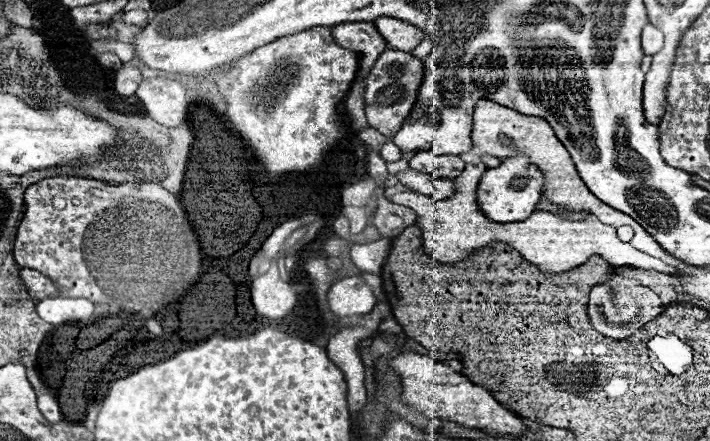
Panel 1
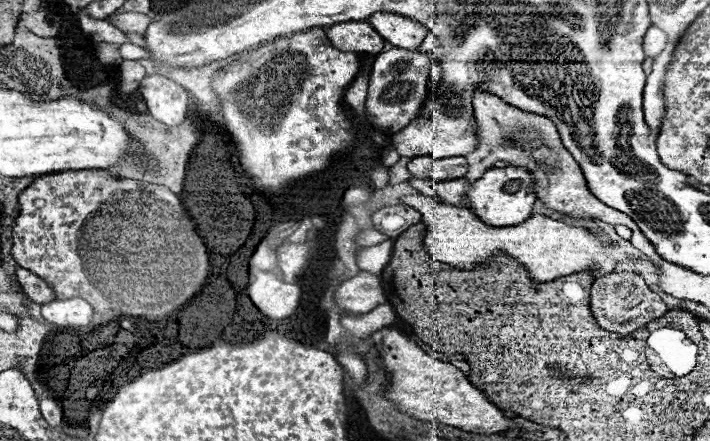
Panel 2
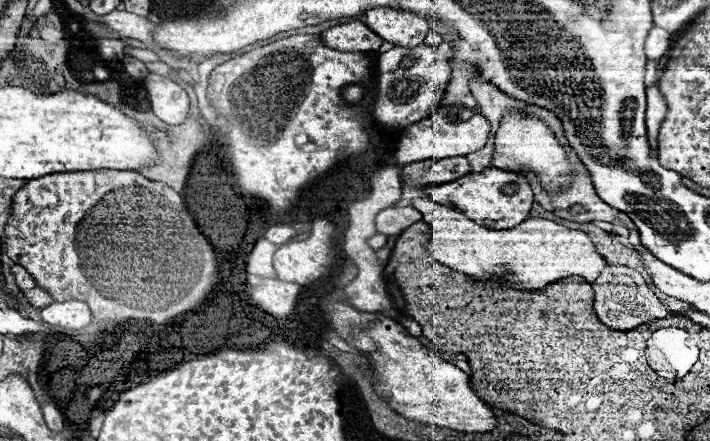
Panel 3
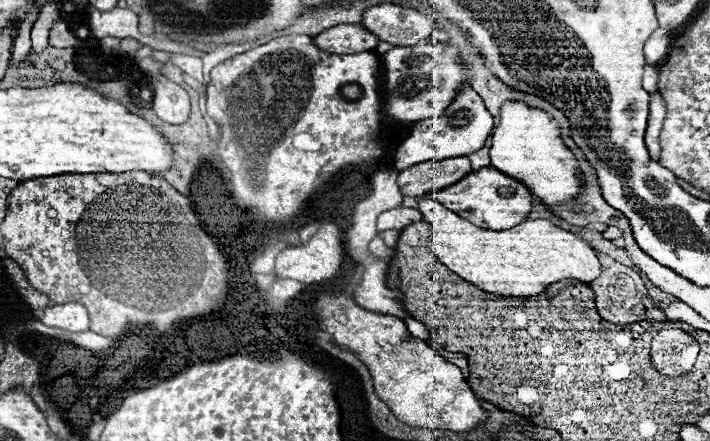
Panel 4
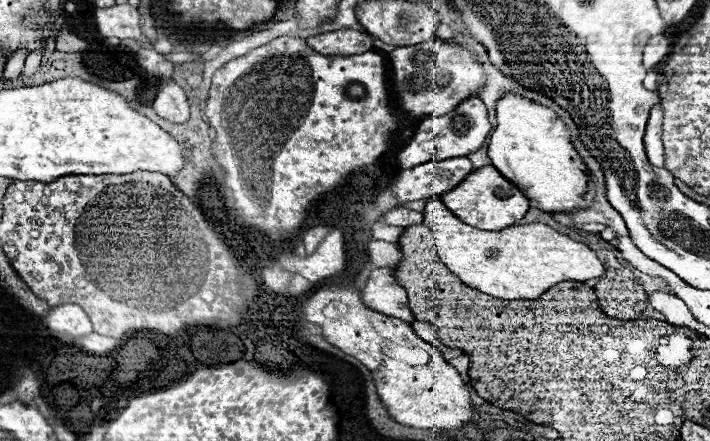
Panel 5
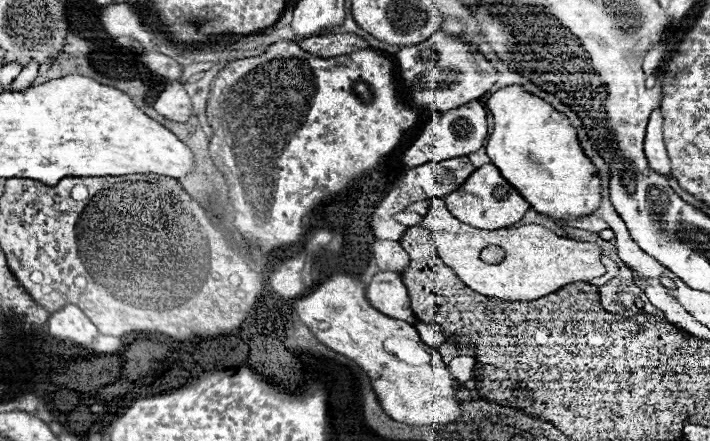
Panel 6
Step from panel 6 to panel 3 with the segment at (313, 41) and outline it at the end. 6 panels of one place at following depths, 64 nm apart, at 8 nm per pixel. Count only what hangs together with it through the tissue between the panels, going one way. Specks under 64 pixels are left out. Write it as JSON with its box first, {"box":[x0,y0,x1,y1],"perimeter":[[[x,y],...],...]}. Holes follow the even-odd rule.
{"box":[322,20,384,52],"perimeter":[[[354,20],[324,30],[322,42],[340,52],[376,52],[384,40],[380,40],[366,24]]]}

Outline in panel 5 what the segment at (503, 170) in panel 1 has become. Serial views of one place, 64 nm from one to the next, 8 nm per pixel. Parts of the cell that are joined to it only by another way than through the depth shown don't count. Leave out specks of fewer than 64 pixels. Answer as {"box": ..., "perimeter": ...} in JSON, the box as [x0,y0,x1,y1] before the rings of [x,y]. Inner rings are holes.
{"box":[440,166,530,230],"perimeter":[[[494,166],[472,170],[456,188],[440,198],[460,220],[480,230],[502,230],[514,226],[530,210],[530,200],[524,196],[524,192],[514,182],[504,178]]]}

